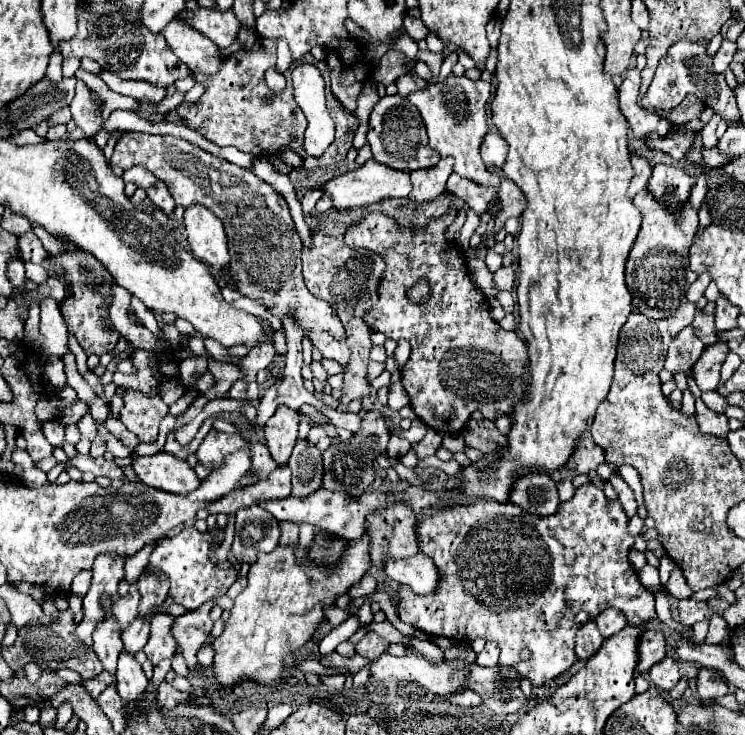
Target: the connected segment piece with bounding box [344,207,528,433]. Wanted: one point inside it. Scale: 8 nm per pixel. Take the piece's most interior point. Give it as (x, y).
(461, 360)

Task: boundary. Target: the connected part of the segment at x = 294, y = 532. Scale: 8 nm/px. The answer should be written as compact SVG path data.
M280 521L280 545L292 545L298 541L298 525Z

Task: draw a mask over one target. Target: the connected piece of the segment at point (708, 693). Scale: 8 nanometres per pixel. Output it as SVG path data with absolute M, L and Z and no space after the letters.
M702 667L702 669L698 669L696 691L698 691L698 697L702 701L716 699L716 697L724 697L728 693L728 683L724 679L720 679L718 671Z

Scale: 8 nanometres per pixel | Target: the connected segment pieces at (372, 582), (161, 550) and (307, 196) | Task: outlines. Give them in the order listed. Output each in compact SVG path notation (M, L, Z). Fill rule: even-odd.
M366 575L360 583L356 583L356 585L348 591L348 595L350 595L352 599L356 599L356 597L364 597L364 595L374 593L374 589L376 589L376 579L374 579L372 575Z
M194 527L182 529L176 537L164 537L156 543L152 549L152 561L150 567L156 571L162 571L168 581L170 581L170 591L168 595L174 599L174 603L184 605L186 609L196 609L202 603L206 603L212 597L224 595L226 589L236 581L236 571L234 569L218 569L210 559L208 559L208 549L210 549L210 535L200 533Z
M310 189L310 191L306 191L306 193L304 193L304 197L300 199L300 203L302 203L302 213L310 213L310 211L314 209L316 201L318 201L321 196L322 193L320 193L318 189Z

